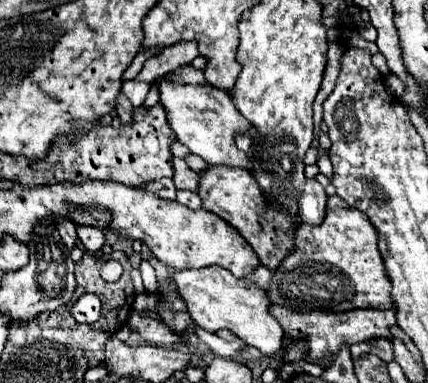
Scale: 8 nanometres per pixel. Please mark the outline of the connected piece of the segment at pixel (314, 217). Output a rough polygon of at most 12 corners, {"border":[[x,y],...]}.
{"border":[[308,181],[300,195],[300,221],[318,225],[326,215],[326,193]]}

